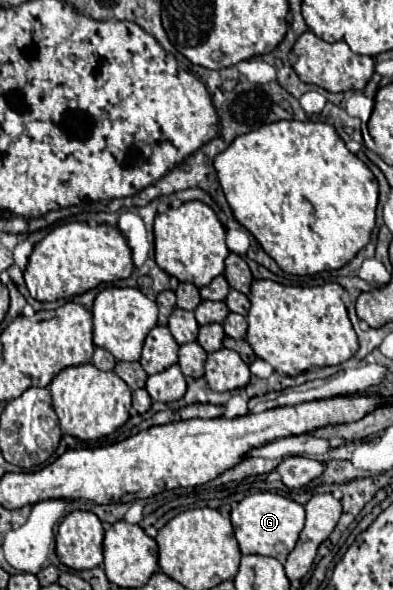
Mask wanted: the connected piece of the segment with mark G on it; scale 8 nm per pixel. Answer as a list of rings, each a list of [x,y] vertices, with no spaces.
[[[253,492],[246,496],[239,505],[231,511],[231,523],[235,529],[235,537],[239,541],[241,553],[257,553],[269,555],[277,561],[285,563],[287,555],[293,551],[299,533],[305,523],[305,509],[303,505],[287,499],[276,492]]]

